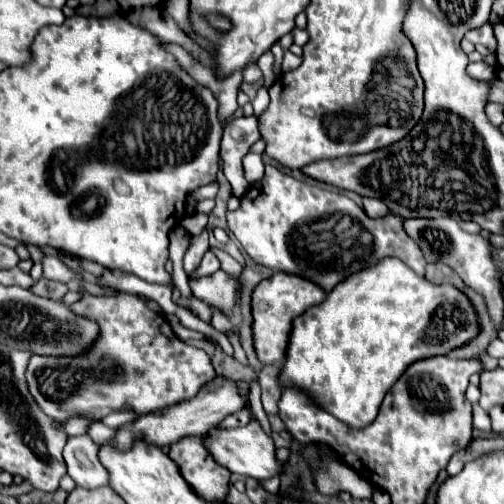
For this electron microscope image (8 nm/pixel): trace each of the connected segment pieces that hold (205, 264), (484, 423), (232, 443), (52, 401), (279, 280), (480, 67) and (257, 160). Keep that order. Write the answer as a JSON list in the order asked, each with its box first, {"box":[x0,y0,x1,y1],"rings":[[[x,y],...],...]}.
[{"box":[191,250,219,278],"rings":[[[209,250],[209,252],[205,252],[205,256],[203,256],[203,260],[201,260],[199,270],[197,270],[197,272],[193,272],[191,276],[193,276],[193,278],[199,278],[199,276],[213,274],[215,270],[219,270],[219,260],[217,260],[217,256]]]},{"box":[473,406,491,432],"rings":[[[473,406],[473,426],[481,432],[491,432],[491,418],[481,406]]]},{"box":[205,418,285,480],"rings":[[[253,418],[246,426],[231,428],[231,430],[213,428],[213,430],[209,430],[209,440],[205,444],[207,444],[207,450],[211,452],[211,456],[221,466],[229,468],[235,474],[251,476],[255,480],[269,480],[269,478],[281,476],[285,472],[285,462],[279,462],[275,456],[273,438],[269,434],[265,434],[265,430],[261,428],[257,418]]]},{"box":[27,290,217,420],"rings":[[[79,290],[81,300],[71,304],[71,312],[97,322],[97,340],[81,356],[31,356],[27,368],[29,392],[41,410],[55,420],[69,416],[89,416],[101,420],[109,412],[129,410],[149,414],[181,400],[191,400],[207,380],[217,374],[209,356],[173,336],[163,314],[151,312],[139,296],[115,294],[93,296]]]},{"box":[251,274,325,364],"rings":[[[273,274],[271,278],[261,280],[253,294],[251,294],[251,314],[253,314],[253,346],[257,352],[257,358],[263,364],[283,364],[285,360],[285,346],[291,330],[291,320],[299,314],[303,314],[307,308],[321,304],[325,300],[325,292],[303,278],[297,278],[293,274]]]},{"box":[467,62,497,80],"rings":[[[475,62],[475,64],[467,66],[467,74],[475,80],[491,80],[497,76],[497,68],[489,66],[485,62]]]},{"box":[243,152,265,186],"rings":[[[249,152],[249,154],[245,156],[245,160],[243,160],[243,170],[245,170],[247,182],[249,182],[251,186],[257,184],[257,182],[263,178],[263,170],[265,170],[263,160],[261,160],[261,154]]]}]

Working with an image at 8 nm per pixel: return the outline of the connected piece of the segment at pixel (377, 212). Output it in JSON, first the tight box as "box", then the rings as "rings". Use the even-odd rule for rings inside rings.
{"box":[363,198,389,216],"rings":[[[363,198],[363,208],[369,216],[385,216],[385,212],[389,212],[389,208],[385,206],[385,202],[377,200],[377,198]]]}

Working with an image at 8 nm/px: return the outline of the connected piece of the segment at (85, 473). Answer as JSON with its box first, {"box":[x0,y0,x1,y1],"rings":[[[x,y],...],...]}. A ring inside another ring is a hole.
{"box":[65,436,109,490],"rings":[[[75,436],[65,446],[67,474],[79,488],[95,490],[109,484],[109,472],[99,460],[99,446],[89,436]]]}

